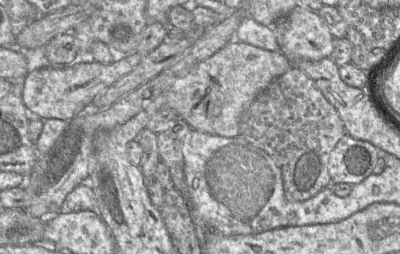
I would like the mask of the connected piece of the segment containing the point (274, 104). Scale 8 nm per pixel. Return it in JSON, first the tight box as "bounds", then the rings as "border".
{"bounds":[240,67,346,201],"border":[[[298,67],[273,80],[246,107],[240,118],[240,136],[271,156],[281,169],[285,197],[305,201],[331,184],[329,156],[346,134],[337,110]]]}

